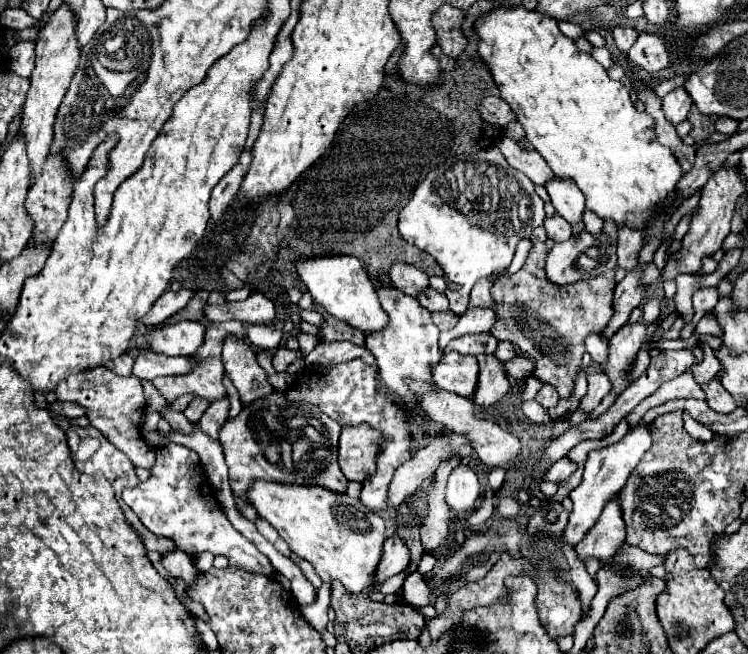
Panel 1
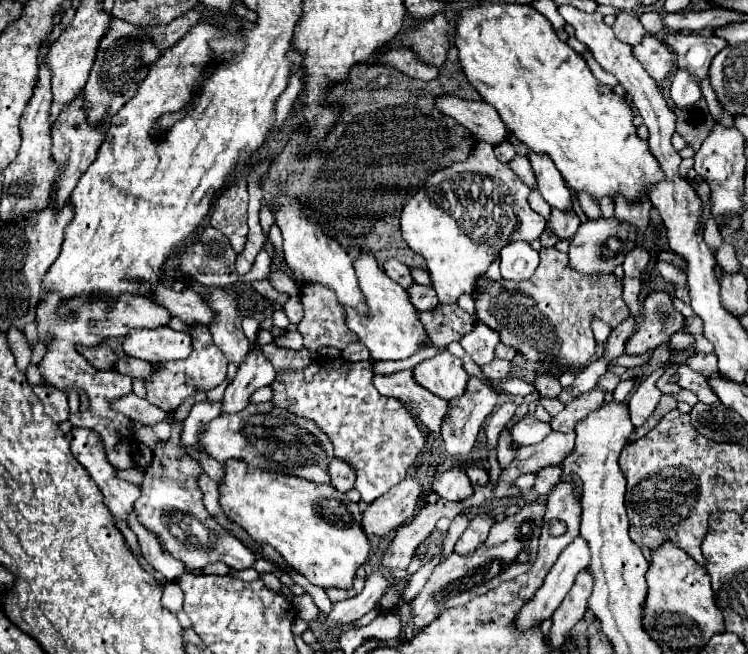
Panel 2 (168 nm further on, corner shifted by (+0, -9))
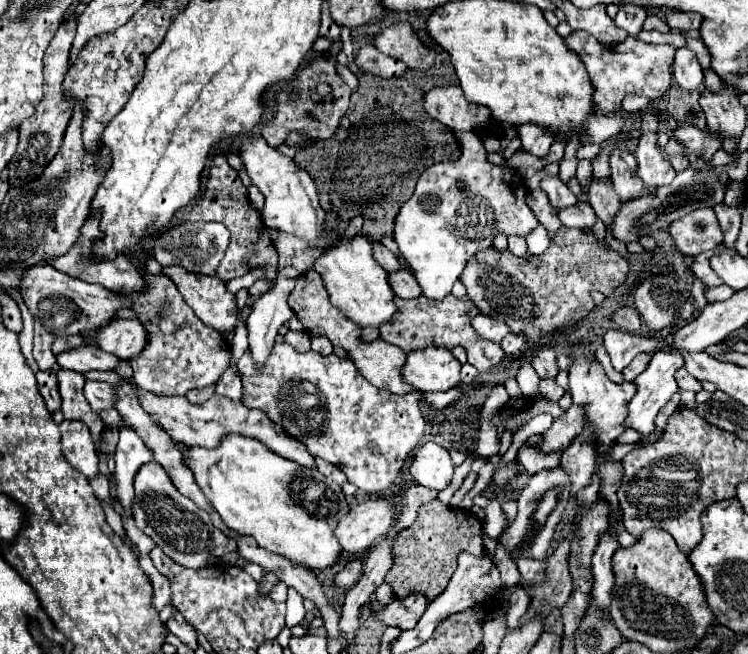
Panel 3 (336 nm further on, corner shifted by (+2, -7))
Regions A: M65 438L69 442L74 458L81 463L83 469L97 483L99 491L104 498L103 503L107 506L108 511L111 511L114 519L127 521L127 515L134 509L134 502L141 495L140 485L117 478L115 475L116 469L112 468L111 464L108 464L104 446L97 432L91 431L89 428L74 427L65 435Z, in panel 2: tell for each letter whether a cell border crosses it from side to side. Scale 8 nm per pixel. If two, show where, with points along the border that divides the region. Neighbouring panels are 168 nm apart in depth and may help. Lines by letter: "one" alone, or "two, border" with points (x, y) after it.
A: one

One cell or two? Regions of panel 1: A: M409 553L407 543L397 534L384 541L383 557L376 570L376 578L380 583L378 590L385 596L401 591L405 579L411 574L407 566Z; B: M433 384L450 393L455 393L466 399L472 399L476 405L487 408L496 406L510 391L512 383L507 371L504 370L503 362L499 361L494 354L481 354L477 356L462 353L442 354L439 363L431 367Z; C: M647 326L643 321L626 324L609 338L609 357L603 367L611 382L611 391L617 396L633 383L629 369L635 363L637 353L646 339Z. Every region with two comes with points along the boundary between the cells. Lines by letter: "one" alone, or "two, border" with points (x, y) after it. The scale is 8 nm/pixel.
A: two, border (407, 568), (390, 576), (380, 584)
B: two, border (476, 356), (478, 376), (472, 398)
C: one

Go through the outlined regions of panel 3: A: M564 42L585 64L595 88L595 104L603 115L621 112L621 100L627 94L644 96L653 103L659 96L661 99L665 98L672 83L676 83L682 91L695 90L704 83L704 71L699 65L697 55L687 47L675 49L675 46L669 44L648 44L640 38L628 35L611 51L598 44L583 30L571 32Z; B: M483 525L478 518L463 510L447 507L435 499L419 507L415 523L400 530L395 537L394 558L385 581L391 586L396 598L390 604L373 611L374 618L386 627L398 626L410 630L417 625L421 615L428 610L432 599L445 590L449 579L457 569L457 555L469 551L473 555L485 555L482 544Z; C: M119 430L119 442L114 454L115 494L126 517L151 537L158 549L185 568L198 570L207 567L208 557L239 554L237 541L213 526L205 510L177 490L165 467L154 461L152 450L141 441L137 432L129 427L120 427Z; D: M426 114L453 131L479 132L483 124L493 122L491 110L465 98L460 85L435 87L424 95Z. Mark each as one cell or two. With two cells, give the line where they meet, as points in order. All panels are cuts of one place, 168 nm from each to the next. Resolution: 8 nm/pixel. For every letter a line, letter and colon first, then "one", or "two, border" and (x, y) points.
A: two, border (676, 49), (671, 67), (674, 82)
B: two, border (396, 598), (405, 597), (409, 593), (422, 592), (431, 599)
C: two, border (153, 461), (147, 461), (136, 472), (133, 481), (136, 498), (132, 510), (133, 519)
D: one

